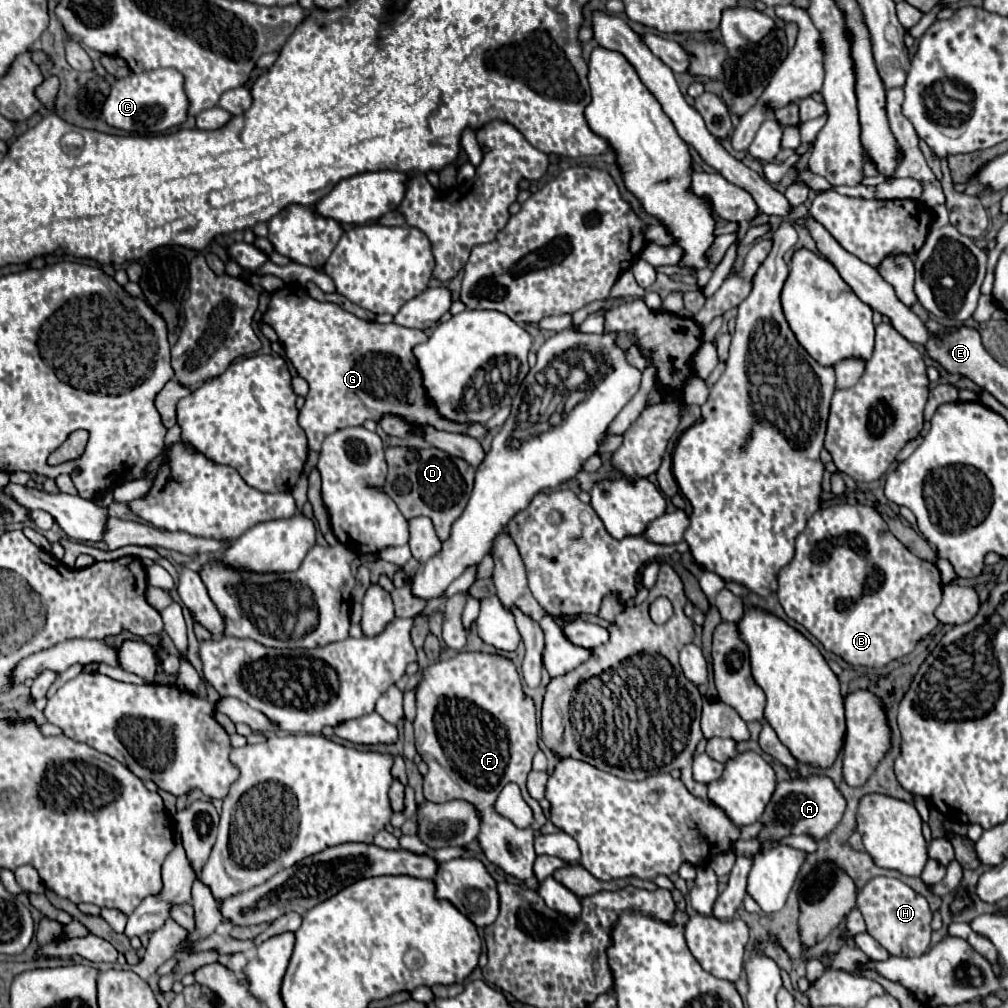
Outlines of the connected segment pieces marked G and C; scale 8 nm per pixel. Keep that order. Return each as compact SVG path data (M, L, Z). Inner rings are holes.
M287 284L285 288L273 292L263 322L269 322L275 328L279 340L285 346L289 362L295 366L297 374L309 382L309 394L305 398L305 406L299 412L299 424L307 434L309 448L315 452L321 450L321 442L327 434L347 426L361 426L365 420L379 422L381 416L401 416L401 420L411 426L413 436L423 436L423 428L427 426L443 432L467 434L477 440L483 440L489 434L485 424L457 424L453 420L445 420L445 416L437 416L437 408L429 404L425 386L421 384L421 370L417 368L417 360L413 356L413 348L427 340L423 330L403 328L395 322L377 324L361 320L337 304L313 300L307 290L303 292L303 288L297 284Z
M157 68L119 78L103 102L103 118L109 126L135 134L161 134L187 120L189 98L183 88L183 76L175 68Z

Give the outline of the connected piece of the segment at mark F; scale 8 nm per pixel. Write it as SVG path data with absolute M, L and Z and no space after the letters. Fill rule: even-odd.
M459 652L449 660L429 664L421 670L415 692L417 718L415 738L417 752L429 766L423 780L425 798L429 802L465 800L477 808L481 830L479 846L489 862L505 874L521 880L529 890L537 892L539 880L533 876L535 832L547 822L539 802L527 792L527 774L537 746L535 702L521 688L521 678L511 660L499 654ZM515 782L525 802L533 808L535 822L521 830L511 820L495 812L495 800L505 784Z

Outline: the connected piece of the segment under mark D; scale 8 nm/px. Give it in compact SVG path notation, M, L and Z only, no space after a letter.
M387 448L385 458L389 474L383 484L383 492L397 504L401 512L415 512L415 516L427 516L437 528L441 540L449 538L451 524L461 516L473 490L475 470L461 458L449 456L439 448Z

